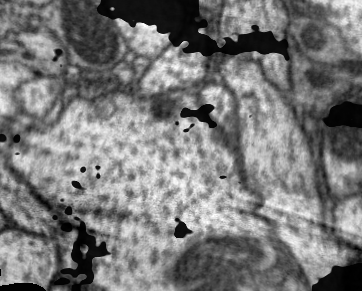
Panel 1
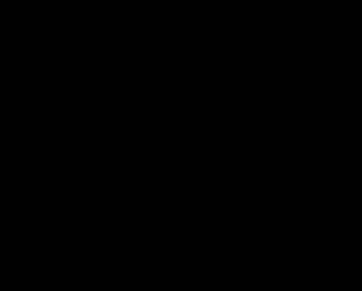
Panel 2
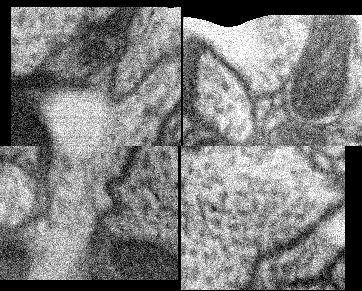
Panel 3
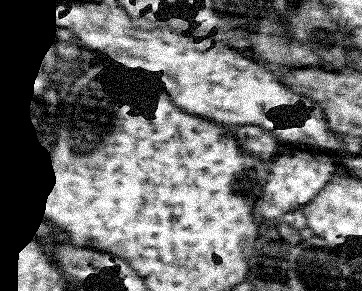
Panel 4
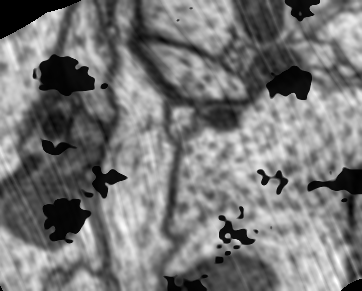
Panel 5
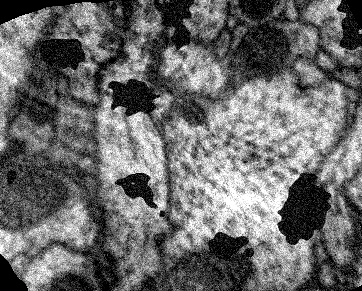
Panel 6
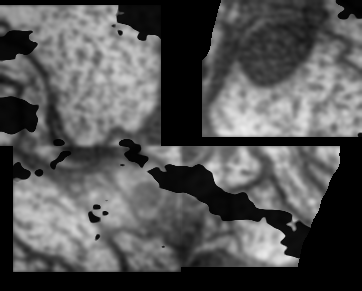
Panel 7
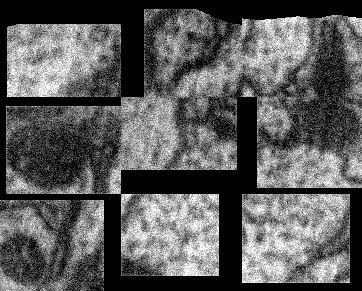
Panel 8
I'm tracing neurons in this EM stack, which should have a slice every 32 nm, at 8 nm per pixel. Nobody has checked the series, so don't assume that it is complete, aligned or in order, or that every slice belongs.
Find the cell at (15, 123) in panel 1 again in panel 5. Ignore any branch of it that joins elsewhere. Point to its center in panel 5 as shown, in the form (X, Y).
(344, 70)

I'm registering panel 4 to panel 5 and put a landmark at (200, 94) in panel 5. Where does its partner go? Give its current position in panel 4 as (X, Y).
(278, 173)

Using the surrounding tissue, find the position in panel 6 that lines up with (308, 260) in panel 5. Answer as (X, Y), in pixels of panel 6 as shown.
(279, 245)

